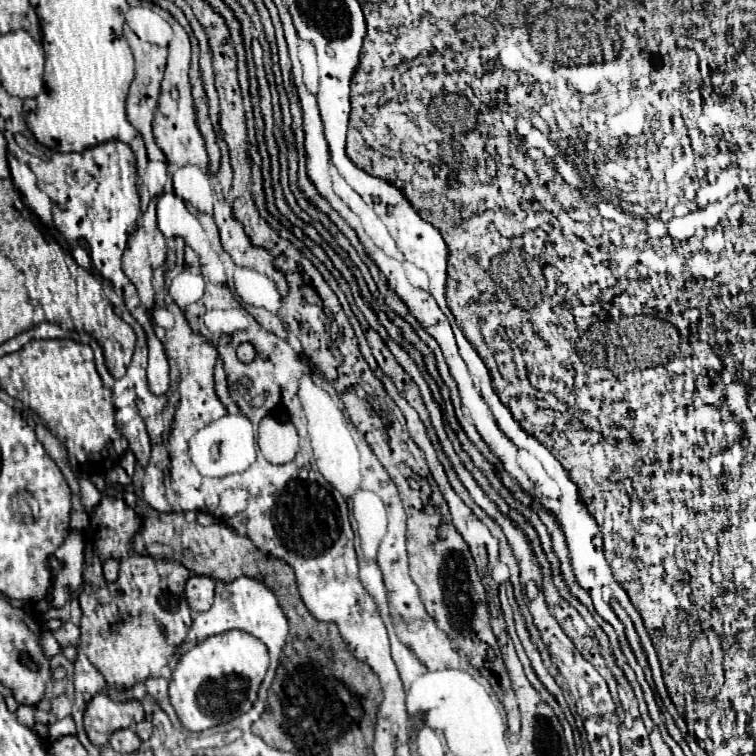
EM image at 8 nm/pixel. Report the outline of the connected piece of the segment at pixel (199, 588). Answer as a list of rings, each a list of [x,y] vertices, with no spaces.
[[[191,576],[185,586],[185,598],[191,610],[195,612],[205,612],[213,604],[213,590],[215,590],[215,580],[209,576]]]

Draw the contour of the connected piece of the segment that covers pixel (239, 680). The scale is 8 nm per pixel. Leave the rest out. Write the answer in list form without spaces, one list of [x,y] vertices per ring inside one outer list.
[[[229,630],[193,646],[179,658],[169,680],[169,698],[181,724],[191,732],[201,732],[247,712],[257,700],[267,666],[269,654],[263,642],[241,630]]]

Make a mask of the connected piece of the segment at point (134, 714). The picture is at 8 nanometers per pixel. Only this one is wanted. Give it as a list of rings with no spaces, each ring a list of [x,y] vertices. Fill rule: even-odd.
[[[97,694],[85,712],[85,730],[95,746],[109,744],[109,736],[121,728],[129,728],[145,718],[141,702],[115,702],[105,694]]]

